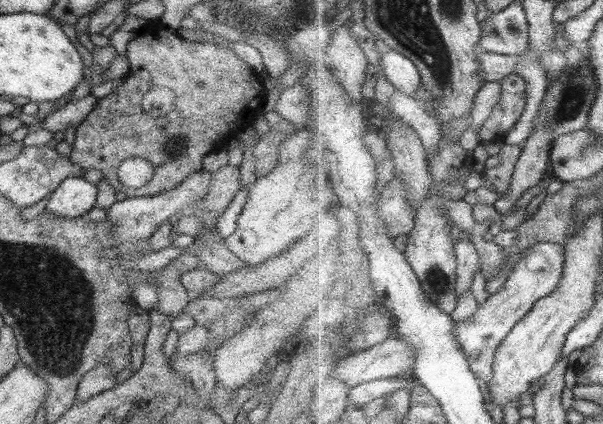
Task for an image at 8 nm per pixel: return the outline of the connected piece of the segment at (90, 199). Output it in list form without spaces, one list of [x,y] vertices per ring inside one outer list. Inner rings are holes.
[[[67,176],[51,192],[47,213],[58,217],[79,218],[96,207],[97,186],[82,177]]]

